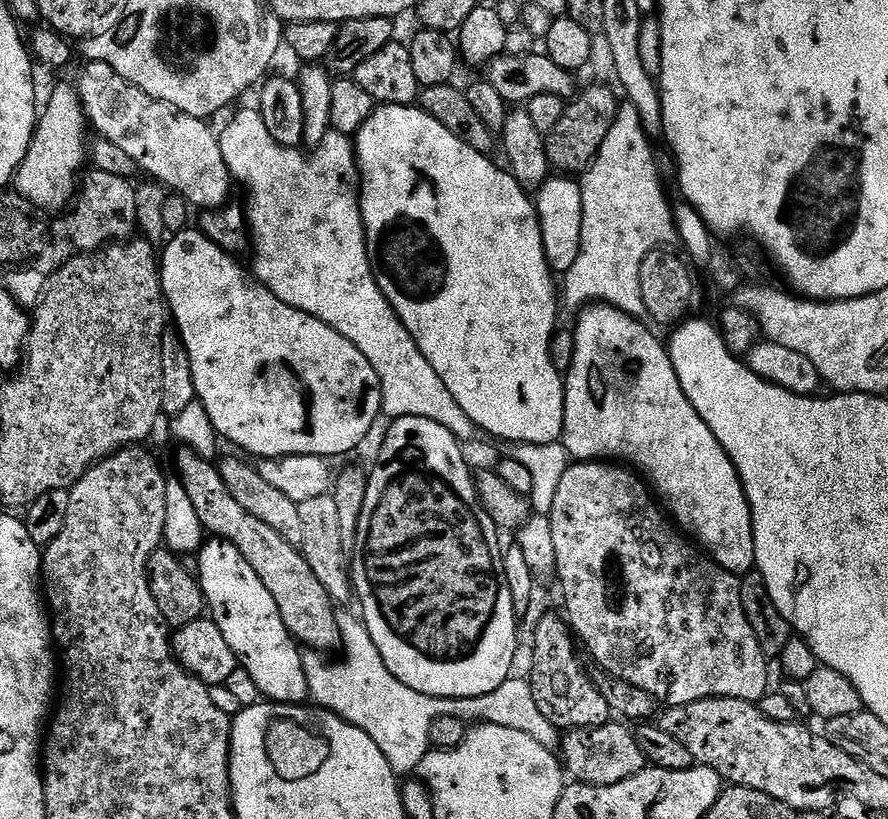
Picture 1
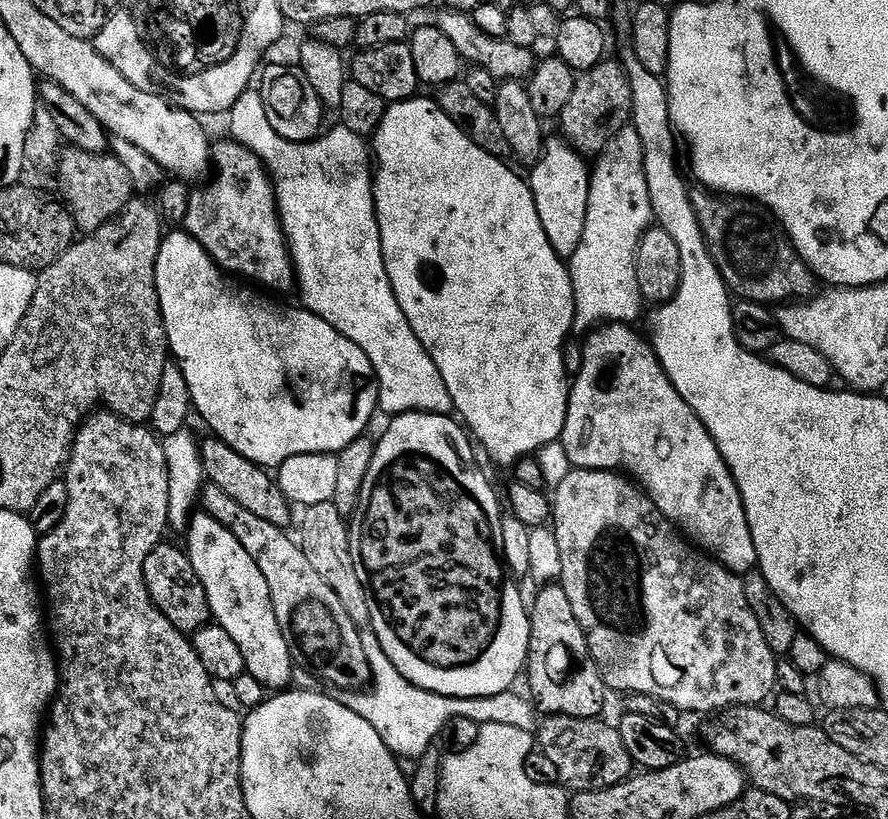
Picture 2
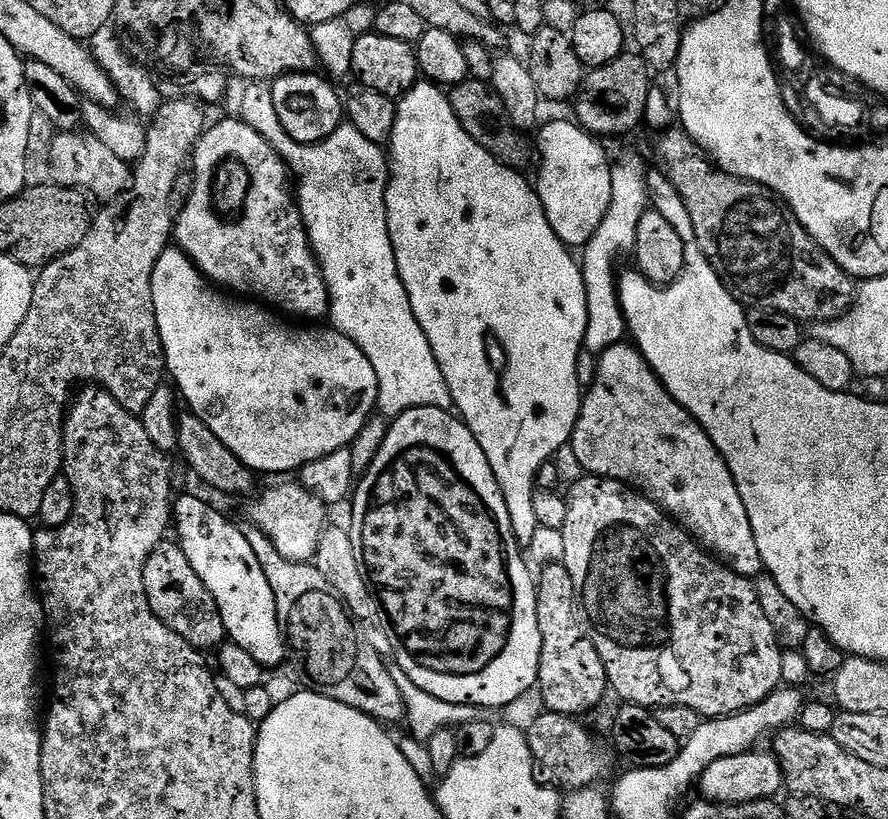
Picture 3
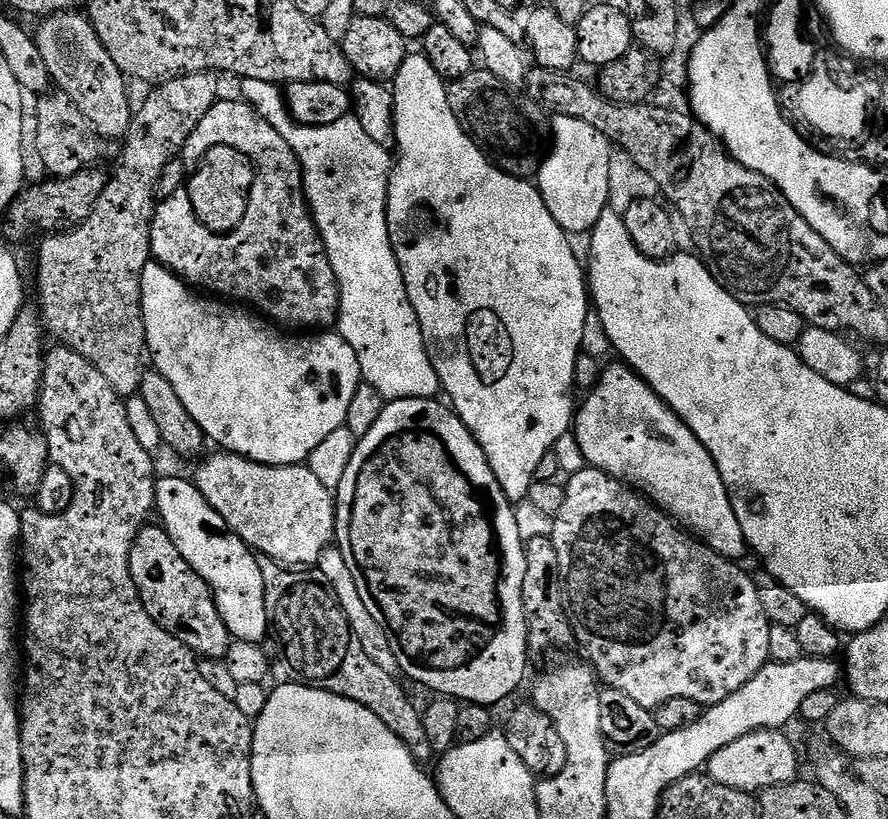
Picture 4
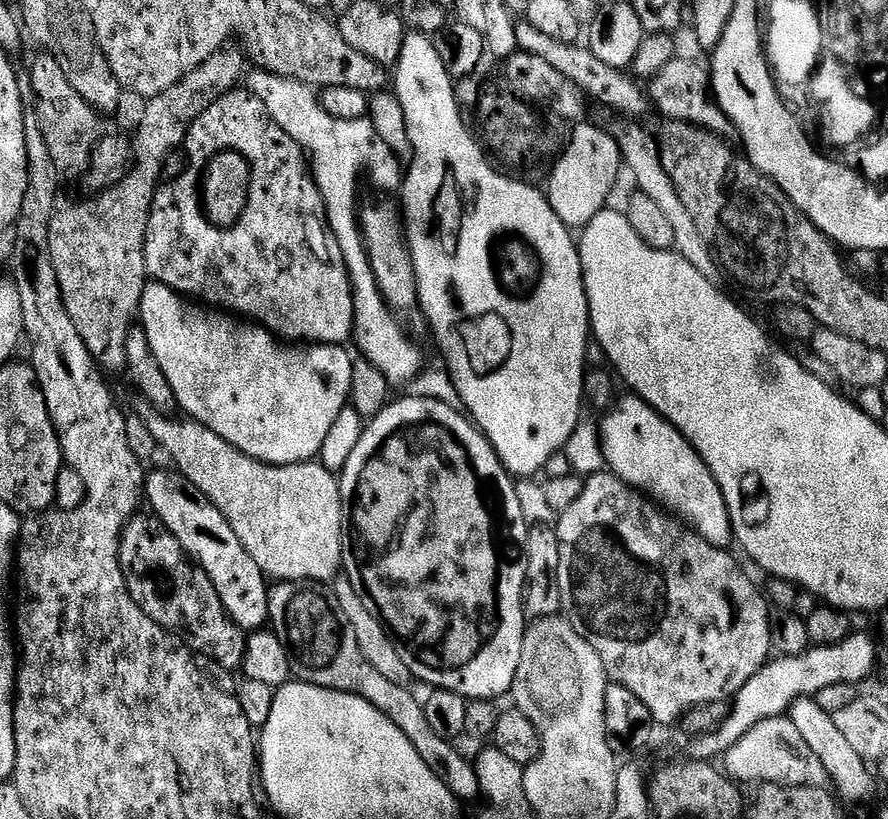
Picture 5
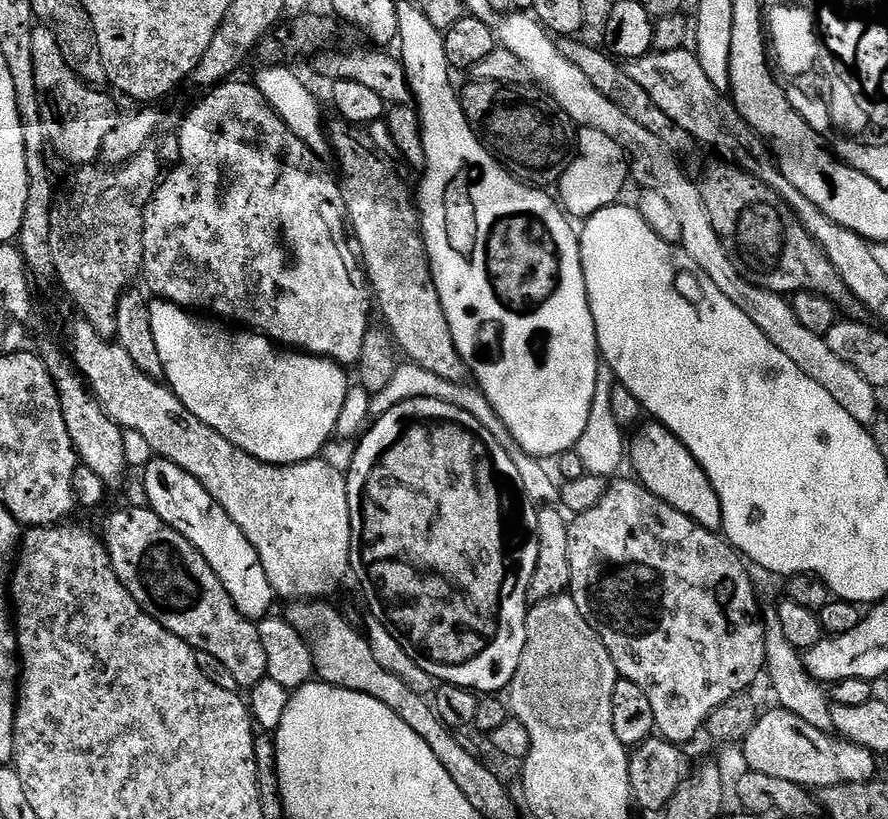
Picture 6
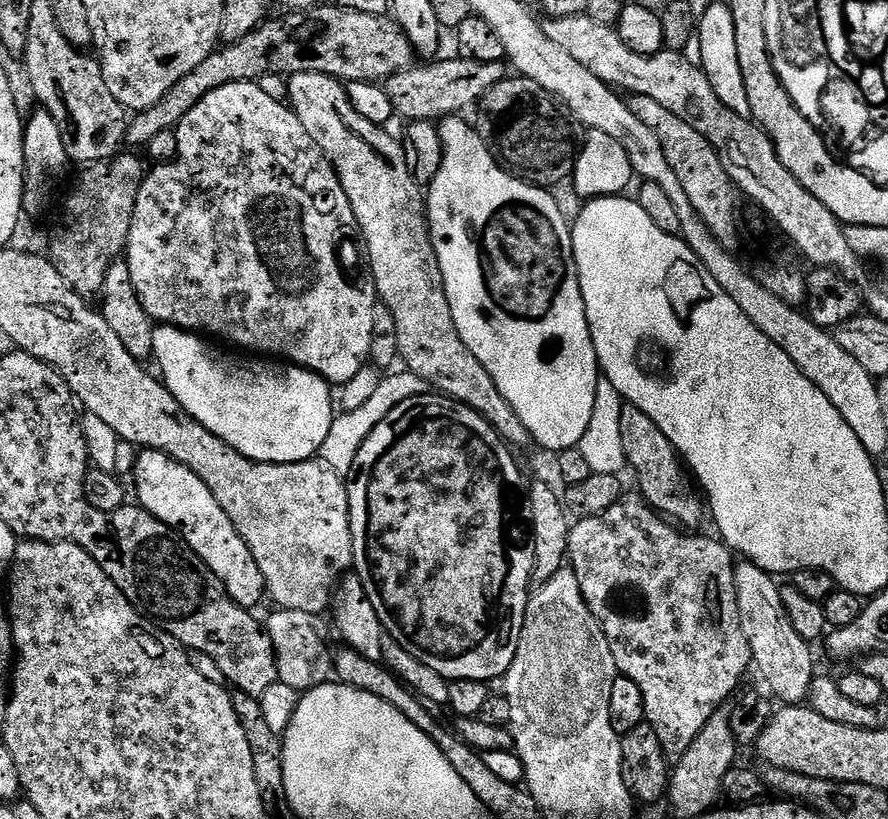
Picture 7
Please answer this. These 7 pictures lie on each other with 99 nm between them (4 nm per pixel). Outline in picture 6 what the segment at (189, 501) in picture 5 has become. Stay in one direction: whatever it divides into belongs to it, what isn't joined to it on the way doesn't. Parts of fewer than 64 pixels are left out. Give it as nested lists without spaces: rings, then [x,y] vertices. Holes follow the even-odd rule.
[[[153,458],[143,468],[142,476],[147,507],[159,514],[174,530],[178,530],[178,534],[187,538],[202,554],[202,558],[206,558],[210,570],[218,574],[238,614],[253,622],[265,619],[271,613],[268,611],[277,594],[270,586],[270,578],[266,578],[266,570],[262,570],[254,546],[250,546],[246,534],[234,526],[226,510],[222,510],[222,506],[210,498],[208,491],[193,476],[186,474],[186,470],[174,466],[174,462]]]

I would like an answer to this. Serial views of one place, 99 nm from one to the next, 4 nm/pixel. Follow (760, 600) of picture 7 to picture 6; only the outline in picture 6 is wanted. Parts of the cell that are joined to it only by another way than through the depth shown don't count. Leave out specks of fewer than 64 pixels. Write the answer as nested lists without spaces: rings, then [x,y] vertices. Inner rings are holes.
[[[775,614],[769,615],[766,620],[767,628],[764,633],[764,645],[766,646],[766,676],[772,679],[772,688],[776,691],[775,703],[785,708],[790,714],[794,714],[802,722],[808,722],[825,734],[833,731],[832,709],[830,696],[816,679],[806,670],[804,658],[790,642],[786,642],[786,634],[782,634],[782,626]]]

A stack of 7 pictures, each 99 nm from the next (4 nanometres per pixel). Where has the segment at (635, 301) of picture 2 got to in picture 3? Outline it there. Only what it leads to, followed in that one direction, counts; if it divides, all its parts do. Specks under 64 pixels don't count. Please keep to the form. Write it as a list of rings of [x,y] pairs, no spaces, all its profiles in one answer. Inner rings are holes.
[[[628,152],[612,166],[612,197],[593,236],[589,236],[587,244],[582,249],[582,271],[584,285],[586,286],[586,306],[588,307],[588,321],[586,322],[586,334],[584,335],[585,352],[601,353],[610,346],[621,343],[626,336],[624,313],[620,309],[618,293],[618,267],[616,268],[616,255],[625,248],[631,249],[636,240],[638,222],[644,212],[649,211],[650,201],[648,197],[646,167],[635,156]]]

